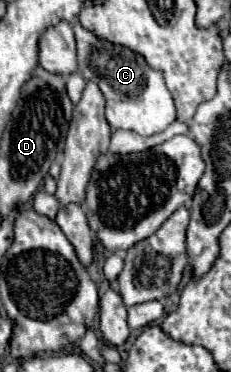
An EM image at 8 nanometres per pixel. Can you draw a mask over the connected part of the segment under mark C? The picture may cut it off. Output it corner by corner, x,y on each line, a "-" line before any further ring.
81,23
73,25
77,39
77,65
85,79
95,81
107,101
105,117
113,129
129,129
139,135
155,135
175,121
173,97
165,85
163,71
147,65
145,57
121,45
113,45
87,31

